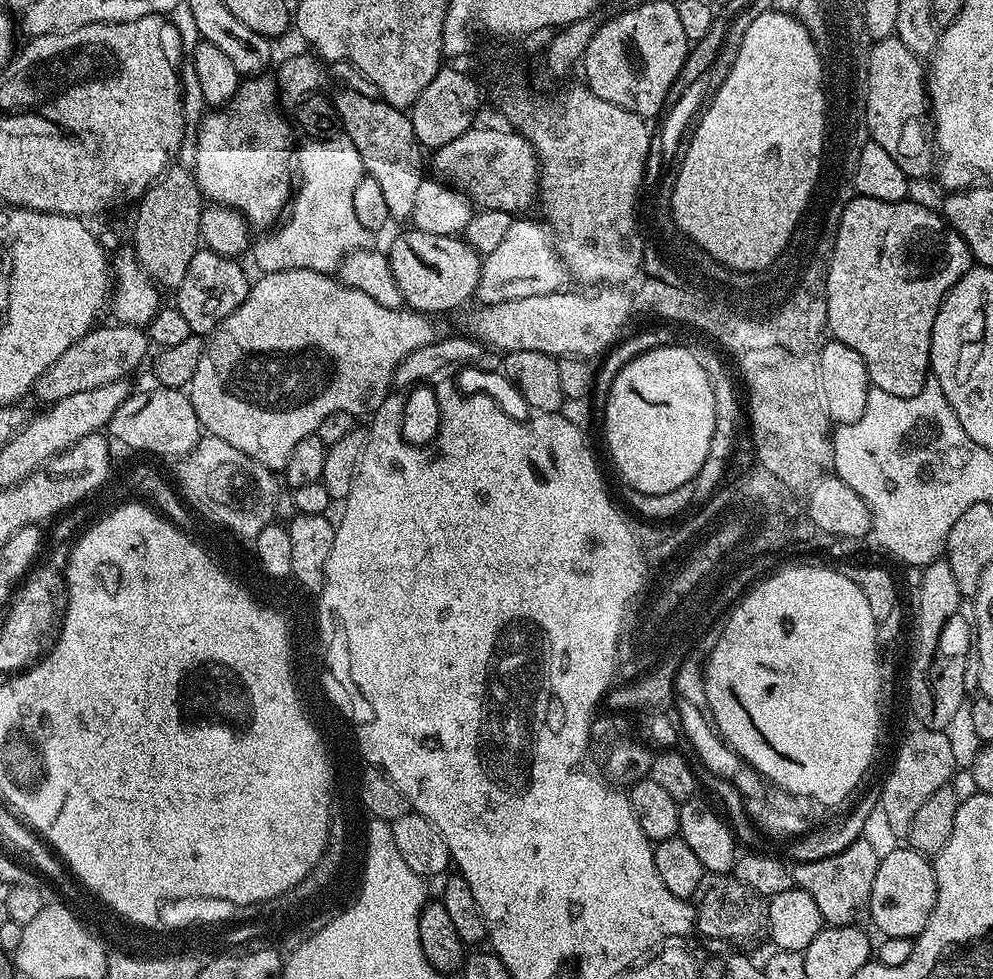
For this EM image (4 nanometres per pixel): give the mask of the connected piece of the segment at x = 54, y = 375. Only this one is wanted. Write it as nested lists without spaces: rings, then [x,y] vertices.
[[[111,323],[105,328],[93,328],[78,342],[74,342],[74,346],[70,346],[70,350],[66,350],[66,354],[62,354],[62,358],[58,358],[58,362],[54,362],[38,378],[34,396],[44,400],[45,405],[50,405],[62,398],[70,398],[70,394],[82,394],[82,390],[94,390],[98,386],[131,377],[131,372],[148,356],[148,333],[134,324]]]

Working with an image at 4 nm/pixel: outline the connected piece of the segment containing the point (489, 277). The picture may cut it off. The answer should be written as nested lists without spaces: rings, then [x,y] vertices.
[[[513,219],[506,238],[494,249],[494,254],[483,257],[475,299],[481,305],[510,302],[514,298],[534,298],[534,294],[561,291],[566,272],[554,247],[554,237],[539,219]]]

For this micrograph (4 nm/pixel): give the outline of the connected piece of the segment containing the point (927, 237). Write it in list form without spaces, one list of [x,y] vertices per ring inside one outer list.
[[[857,195],[845,205],[842,210],[840,225],[837,227],[836,244],[833,246],[832,259],[828,268],[828,289],[826,290],[826,314],[828,315],[828,332],[835,339],[858,350],[862,362],[866,362],[866,370],[872,388],[886,390],[886,394],[894,394],[898,398],[910,398],[918,394],[924,388],[924,381],[930,376],[930,338],[934,330],[934,318],[938,318],[940,303],[944,300],[944,295],[950,291],[966,274],[969,268],[973,267],[974,261],[972,252],[968,249],[968,244],[958,230],[954,230],[948,225],[939,211],[927,208],[924,204],[915,204],[915,199],[909,198],[898,202],[878,202],[878,198],[866,198]]]

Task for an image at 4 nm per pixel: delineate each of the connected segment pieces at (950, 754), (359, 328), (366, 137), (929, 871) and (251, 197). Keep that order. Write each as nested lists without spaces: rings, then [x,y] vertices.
[[[927,730],[923,735],[912,736],[904,745],[896,771],[890,781],[883,781],[878,792],[878,808],[884,811],[884,820],[894,835],[907,837],[910,822],[914,822],[914,814],[935,792],[949,783],[952,771],[956,768],[956,752],[948,741],[949,733],[944,730]]]
[[[282,270],[281,272],[266,272],[259,277],[261,280],[251,285],[248,297],[216,327],[207,337],[204,353],[198,361],[198,370],[194,370],[194,378],[186,389],[186,395],[194,406],[194,414],[198,414],[198,422],[201,429],[209,436],[222,438],[222,442],[230,442],[234,450],[242,450],[254,462],[262,462],[273,474],[283,473],[286,462],[290,462],[290,454],[294,454],[294,446],[302,442],[302,438],[311,437],[322,426],[322,418],[326,418],[335,412],[351,412],[353,416],[360,418],[362,414],[376,412],[382,406],[382,402],[393,391],[396,371],[406,354],[414,354],[427,344],[433,344],[438,338],[438,332],[432,325],[433,317],[423,312],[411,310],[386,309],[381,303],[374,301],[362,290],[352,289],[344,285],[339,279],[323,272],[314,270]]]
[[[344,88],[334,99],[343,135],[358,150],[365,173],[378,182],[393,221],[407,221],[414,210],[418,186],[426,179],[426,152],[414,134],[411,115],[405,109],[390,106],[384,99]]]
[[[910,846],[896,848],[893,852],[884,852],[880,857],[878,874],[874,874],[874,890],[870,890],[870,920],[876,923],[881,937],[893,936],[912,940],[930,922],[930,914],[936,905],[936,870],[933,861],[920,852],[915,852]]]
[[[268,74],[249,75],[241,79],[232,101],[222,108],[209,111],[209,116],[201,122],[196,132],[194,177],[197,186],[213,205],[241,212],[253,229],[271,229],[285,215],[294,195],[294,128],[289,117],[287,120],[280,113],[280,108],[282,104],[278,99],[277,81],[273,77],[271,80]]]

